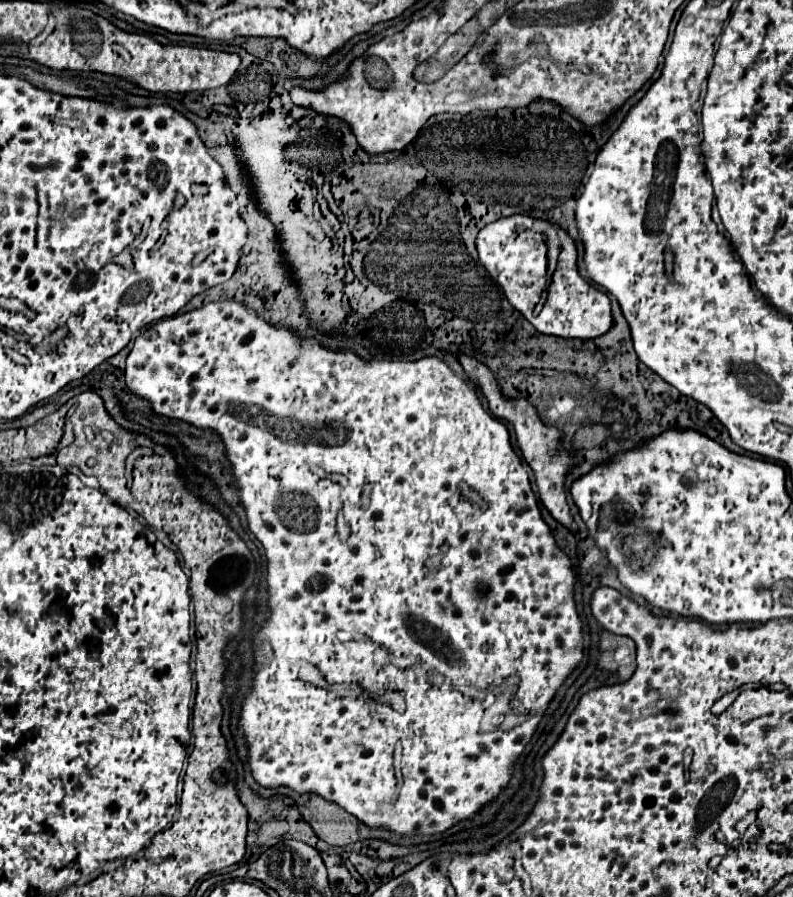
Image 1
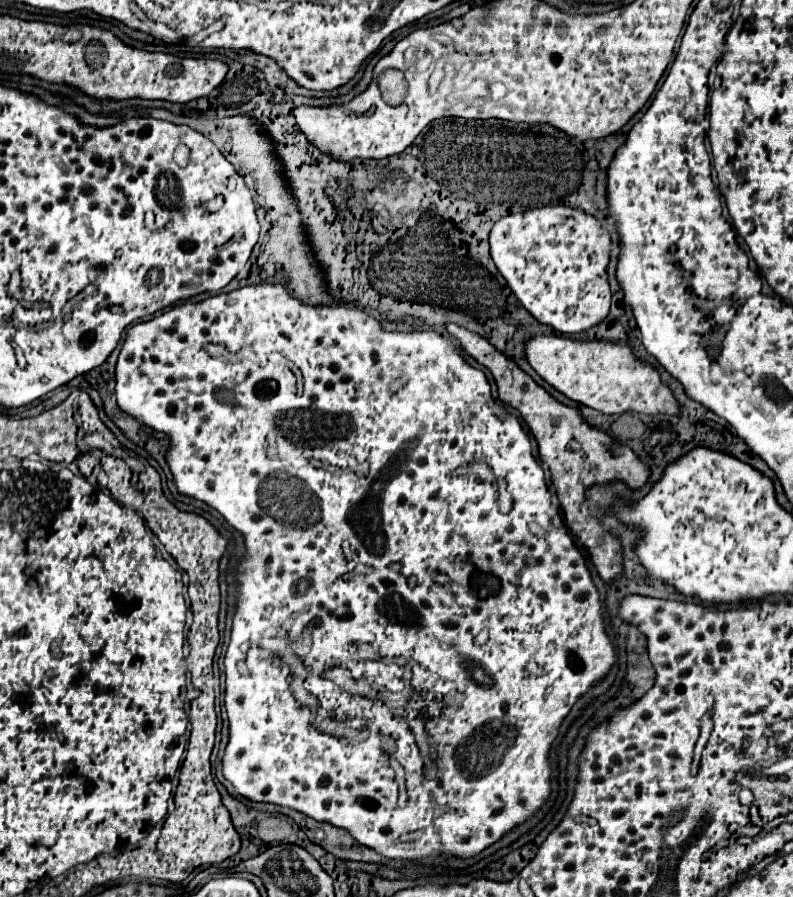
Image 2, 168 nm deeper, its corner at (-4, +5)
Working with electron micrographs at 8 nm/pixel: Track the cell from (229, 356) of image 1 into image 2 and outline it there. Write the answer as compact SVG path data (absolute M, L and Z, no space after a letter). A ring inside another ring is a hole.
M255 284L255 286L245 286L245 288L237 288L237 290L233 290L233 292L229 292L229 294L217 294L217 296L211 296L211 298L207 298L207 300L203 300L203 302L197 302L197 304L195 304L195 302L183 302L183 304L177 304L177 306L173 306L173 308L171 308L171 310L167 310L167 312L163 312L163 314L159 314L159 316L155 316L155 318L151 318L151 320L147 320L147 322L139 322L139 324L135 324L135 326L133 326L133 328L129 328L129 332L127 332L127 336L125 336L125 344L123 344L123 348L121 348L121 354L119 354L119 360L117 360L117 368L115 368L115 398L117 398L117 406L119 406L119 408L121 408L121 410L123 410L123 412L125 412L125 414L129 414L129 416L131 416L131 418L135 418L135 420L137 420L137 422L139 422L139 424L143 424L143 426L147 426L147 428L151 428L151 430L155 430L155 432L163 432L163 434L167 434L167 436L169 436L169 452L167 452L167 454L165 454L165 460L167 460L167 464L169 464L169 468L171 468L171 474L173 474L173 482L175 482L175 486L177 486L177 492L179 492L179 494L183 494L183 496L191 496L191 498L197 498L197 500L203 500L203 502L205 502L205 504L207 504L207 506L211 506L211 508L213 508L213 510L217 510L217 512L219 512L219 514L221 514L221 516L223 516L223 518L225 518L225 522L227 522L227 524L229 524L229 526L233 526L233 528L235 528L235 530L237 530L237 532L241 532L241 534L243 534L243 542L245 542L245 552L243 552L243 560L245 560L245 562L241 562L241 560L239 560L239 564L237 564L237 568L235 568L235 580L237 580L237 584L239 584L239 588L237 588L237 594L235 594L235 598L237 598L237 612L235 612L235 618L233 618L233 628L231 628L231 642L229 642L229 648L227 648L227 654L225 654L225 678L227 678L227 680L225 680L225 710L227 710L227 718L229 718L229 742L227 742L227 748L225 748L225 754L223 754L223 760L221 760L221 766L223 766L223 776L225 776L225 780L227 780L227 782L231 782L231 784L233 784L233 788L235 788L235 792L237 792L237 796L241 796L241 798L245 798L245 800L251 800L251 802L269 802L269 804L275 804L275 806L283 806L283 808L291 808L291 810L297 810L297 812L301 812L301 814L305 814L305 816L307 816L307 818L311 818L311 820L315 820L315 822L327 822L327 824L331 824L331 826L335 826L335 828L341 828L341 830L345 830L345 832L349 832L349 836L351 836L351 838L353 838L353 840L355 840L355 842L357 842L357 844L361 844L361 846L367 846L367 848L371 848L371 850L375 850L375 852L377 852L377 854L381 854L381 856L385 856L385 858L391 858L391 860L421 860L421 858L429 858L429 856L449 856L449 858L473 858L473 856L477 856L477 854L479 854L479 852L483 852L483 850L485 850L485 848L489 848L489 846L491 846L491 844L495 844L495 842L497 842L497 840L499 840L499 838L501 838L501 836L505 836L505 834L507 834L507 832L511 832L511 830L513 830L513 828L515 828L515 826L519 826L519 824L523 824L523 822L525 822L525 820L529 820L529 818L531 818L531 816L533 816L533 814L537 814L537 812L539 812L539 810L541 810L541 808L543 808L543 804L545 804L545 802L547 802L547 800L549 800L549 796L551 796L551 784L549 784L549 780L551 780L551 762L549 762L549 750L551 750L551 744L553 744L553 740L555 740L555 738L557 738L557 734L559 734L559 728L561 728L561 724L563 724L563 720L565 720L565 716L567 716L567 714L569 714L569 710L571 710L571 708L573 708L573 704L575 704L575 702L577 702L577 700L579 700L579 698L581 698L581 696L583 696L583 694L587 694L587 692L589 692L589 690L591 690L591 688L593 688L593 686L597 686L597 684L599 684L599 682L601 682L601 680L603 680L603 678L605 678L605 676L607 676L607 672L609 672L609 670L611 670L611 668L613 668L613 666L615 666L615 662L617 662L617 658L615 658L615 650L613 650L613 644L611 644L611 640L609 640L609 636L607 636L607 632L605 632L605 626L603 626L603 612L601 612L601 596L599 596L599 592L597 592L597 588L595 588L595 584L593 584L593 580L591 580L591 572L589 572L589 568L587 568L587 560L585 560L585 556L583 556L583 554L581 554L581 552L579 552L579 548L577 548L577 546L575 546L575 542L573 542L573 540L571 540L571 536L569 536L569 530L567 530L567 526L565 526L565 522L563 522L563 518L561 518L561 514L559 514L559 510L557 510L557 508L555 508L555 506L553 506L553 502L551 502L551 494L549 494L549 488L547 488L547 482L545 482L545 472L543 472L543 468L541 468L541 466L539 466L539 462L537 462L537 460L535 460L535 458L533 458L533 450L531 450L531 442L529 442L529 436L527 436L527 432L525 432L525 430L523 430L523 426L521 426L521 422L519 422L519 418L517 418L517 416L515 416L515 414L513 414L513 412L509 412L509 410L507 410L507 408L505 408L505 406L503 406L503 404L497 404L497 400L495 400L495 398L493 398L493 396L491 396L491 386L489 386L489 382L487 382L487 378L485 378L485 374L483 374L483 370L479 370L479 368L473 368L473 366L471 366L471 364L467 364L467 362L465 362L465 358L463 358L463 354L461 354L461 350L459 350L459 348L457 348L457 346L455 346L455 344L451 344L451 342L449 342L449 340L447 340L447 338L443 338L443 336L441 336L441 334L437 334L437 332L435 332L435 330L409 330L409 332L401 332L401 330L395 330L395 332L391 332L391 330L383 330L383 326L381 326L381 324L379 324L379 320L377 320L377 318L373 318L373 316L369 316L369 314L365 314L365 312L363 312L363 310L357 310L357 308L349 308L349 306L341 306L341 304L337 304L337 306L309 306L309 304L303 304L303 302L301 302L301 300L297 300L297 298L295 298L295 296L293 296L293 294L291 294L291 292L289 292L289 290L287 290L287 288L285 288L285 286L281 286L281 284ZM283 632L293 632L293 634L301 634L301 632L304 632L304 633L303 633L303 635L302 635L302 636L301 636L301 637L300 637L300 638L298 638L298 639L297 639L297 640L296 640L296 641L295 641L295 642L294 642L294 643L293 643L293 644L292 644L292 647L293 647L293 649L294 649L294 651L295 651L295 653L296 653L296 655L297 655L297 656L298 656L298 657L299 657L299 658L300 658L300 659L301 659L301 660L302 660L302 661L303 661L303 663L304 663L304 664L305 664L305 666L306 666L306 667L307 667L307 668L308 668L308 669L309 669L309 672L308 672L308 674L307 674L307 676L306 676L306 678L305 678L305 681L304 681L304 688L305 688L305 689L306 689L306 690L308 690L308 691L309 691L309 692L310 692L310 693L312 693L312 694L313 694L313 695L314 695L314 696L315 696L315 697L316 697L316 698L317 698L317 699L318 699L318 701L319 701L319 708L318 708L318 713L317 713L317 716L316 716L316 718L315 718L315 721L323 721L323 719L327 719L327 718L328 718L328 719L329 719L329 718L331 718L331 714L332 714L332 718L331 718L331 719L334 719L334 734L321 734L321 732L317 732L317 730L313 730L313 728L311 728L311 724L310 724L310 720L311 720L311 718L310 718L310 716L307 716L307 710L305 710L305 708L301 708L301 706L299 706L299 704L297 704L297 700L295 700L295 698L293 698L293 692L291 692L291 684L289 684L289 668L287 668L287 666L285 666L285 664L281 664L281 662L279 662L279 658L275 658L275 656L273 656L273 654L263 654L263 656L261 656L261 658L259 658L259 666L257 666L257 668L253 668L253 666L247 666L247 664L245 664L245 670L239 670L239 662L241 662L241 660L243 660L243 662L247 662L247 652L245 652L245 654L243 654L243 652L241 652L241 646L243 646L243 644L249 644L249 646L251 646L251 644L255 644L255 640L259 640L259 638L277 638L277 636L283 636ZM337 666L339 666L339 668L345 668L345 669L348 669L348 670L349 670L349 672L350 672L350 674L351 674L351 676L352 676L352 678L353 678L353 679L354 679L354 680L355 680L355 681L359 681L359 684L360 684L360 686L363 686L363 688L364 688L364 689L359 689L359 694L360 694L360 693L361 693L361 692L366 692L366 696L367 696L367 697L363 697L363 696L351 696L351 695L350 695L350 694L348 694L348 693L347 693L347 692L345 692L345 691L343 691L343 690L342 690L342 689L341 689L341 688L340 688L340 687L338 687L338 686L337 686L337 685L336 685L336 684L335 684L335 683L333 683L333 682L332 682L332 680L331 680L331 679L329 679L329 678L327 678L327 677L323 677L323 676L322 676L322 672L323 672L323 671L324 671L324 670L327 670L327 669L329 669L329 668L337 668ZM404 689L405 689L405 691L416 691L416 692L418 692L418 693L419 693L419 694L420 694L420 695L421 695L421 698L409 698L409 699L408 699L408 702L407 702L407 703L402 703L402 705L399 705L399 707L398 707L398 708L397 708L397 709L396 709L396 710L395 710L395 711L393 711L393 710L391 710L391 709L390 709L390 708L389 708L389 707L388 707L388 705L387 705L387 702L386 702L386 701L385 701L385 693L383 693L383 692L385 692L385 691L389 691L389 692L391 692L391 693L392 693L392 694L397 694L397 693L401 693L401 692L402 692L402 691L403 691L403 690L404 690ZM372 697L376 697L376 698L377 698L377 699L378 699L378 714L371 714L371 716L372 716L372 717L370 717L370 716L369 716L369 714L370 714L370 712L371 712L371 711L369 711L369 710L371 710L371 708L372 708L372 706L373 706L373 702L375 702L375 701L373 701L373 700L372 700ZM416 719L420 719L420 722L419 722L419 723L421 723L421 719L423 719L423 720L424 720L424 722L425 722L425 729L426 729L426 731L427 731L427 734L428 734L428 735L429 735L429 740L428 740L428 742L429 742L429 744L430 744L430 746L431 746L431 749L432 749L432 750L434 750L434 751L435 751L435 754L434 754L434 755L433 755L433 757L432 757L432 758L433 758L433 761L434 761L434 762L435 762L435 764L436 764L436 766L437 766L437 775L436 775L436 778L434 778L434 779L432 779L432 780L426 780L426 779L425 779L425 777L424 777L424 772L425 772L425 766L424 766L424 762L423 762L423 758L422 758L422 756L421 756L421 754L420 754L420 751L419 751L419 748L418 748L418 745L417 745L417 743L416 743L416 738L415 738L415 735L414 735L414 732L413 732L413 731L412 731L412 729L411 729L411 728L410 728L410 727L409 727L409 722L415 722L415 723L417 723L417 722L416 722ZM354 721L355 721L355 723L356 723L356 724L357 724L357 722L358 722L358 728L359 728L359 729L362 729L362 728L364 728L364 727L367 727L367 728L368 728L368 729L370 729L370 730L371 730L371 731L372 731L372 732L371 732L371 733L370 733L370 734L369 734L369 737L368 737L368 739L367 739L367 740L366 740L366 742L349 742L349 726L350 726L350 725L349 725L349 722L353 722L353 723L354 723Z

